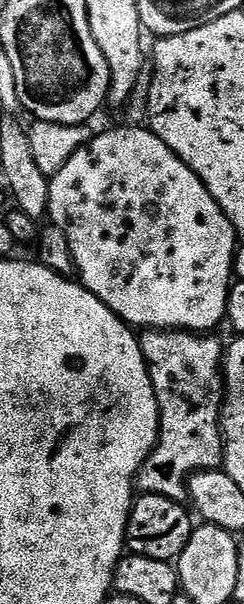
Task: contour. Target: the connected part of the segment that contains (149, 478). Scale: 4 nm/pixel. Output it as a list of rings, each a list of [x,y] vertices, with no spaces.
[[[150,330],[139,335],[140,347],[148,365],[148,375],[154,384],[154,392],[160,409],[160,435],[156,447],[136,474],[134,486],[141,495],[157,494],[178,503],[188,498],[186,485],[191,474],[200,470],[214,470],[221,465],[224,453],[222,433],[222,407],[226,387],[222,373],[225,347],[220,347],[216,336],[193,334],[186,330]]]

